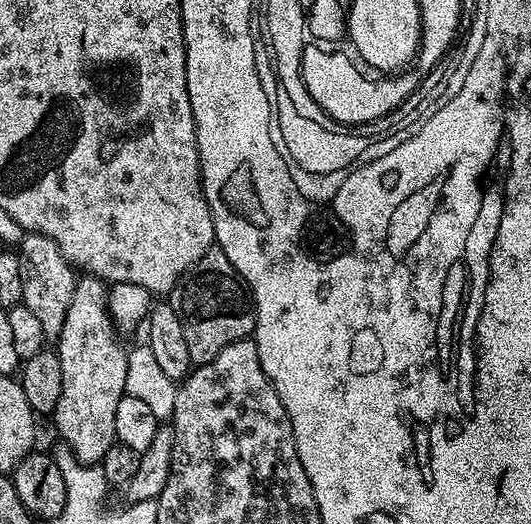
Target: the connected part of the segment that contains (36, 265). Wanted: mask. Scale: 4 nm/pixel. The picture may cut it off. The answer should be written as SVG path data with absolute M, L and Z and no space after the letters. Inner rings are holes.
M26 233L20 242L20 256L22 259L22 278L24 279L24 295L22 304L28 307L28 311L36 314L40 319L40 327L44 327L44 335L48 339L57 339L64 327L64 315L68 315L68 303L72 303L72 291L76 280L75 270L60 255L56 243L39 233Z

